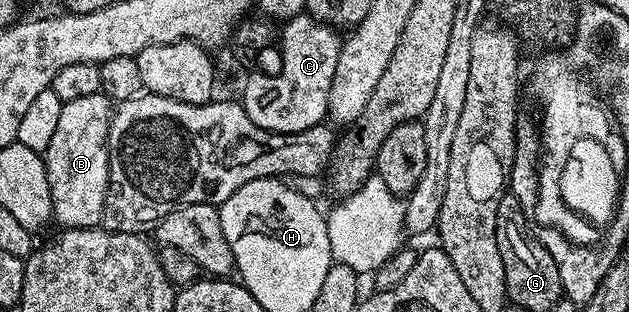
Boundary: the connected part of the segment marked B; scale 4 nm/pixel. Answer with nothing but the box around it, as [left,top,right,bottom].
[42,92,114,229]

